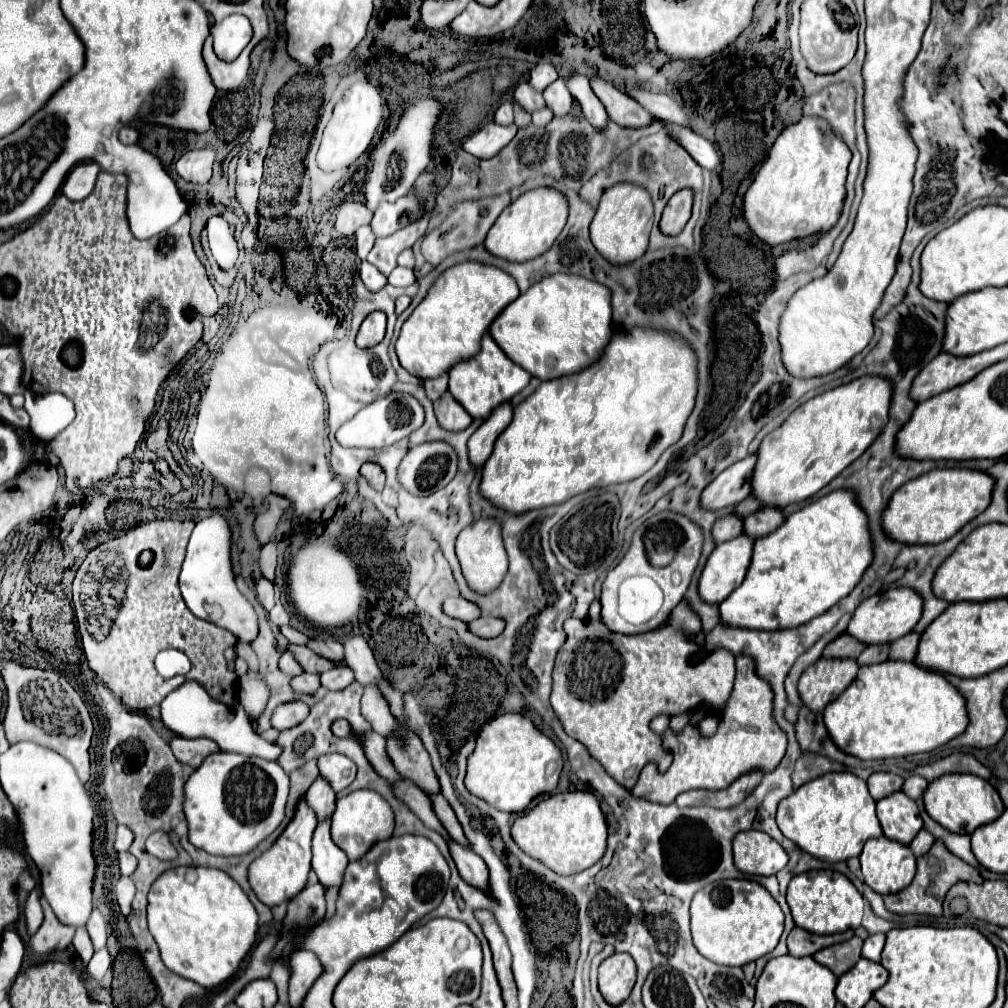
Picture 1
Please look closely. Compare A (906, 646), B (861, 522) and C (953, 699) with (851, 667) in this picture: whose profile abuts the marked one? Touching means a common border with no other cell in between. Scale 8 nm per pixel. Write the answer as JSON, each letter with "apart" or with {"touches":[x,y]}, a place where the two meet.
{"A":"apart","B":"apart","C":{"touches":[843,690]}}

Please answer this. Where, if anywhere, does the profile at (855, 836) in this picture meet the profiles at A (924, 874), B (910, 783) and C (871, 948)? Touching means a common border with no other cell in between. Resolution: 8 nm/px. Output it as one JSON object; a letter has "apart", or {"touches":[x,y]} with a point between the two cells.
{"A":"apart","B":"apart","C":"apart"}

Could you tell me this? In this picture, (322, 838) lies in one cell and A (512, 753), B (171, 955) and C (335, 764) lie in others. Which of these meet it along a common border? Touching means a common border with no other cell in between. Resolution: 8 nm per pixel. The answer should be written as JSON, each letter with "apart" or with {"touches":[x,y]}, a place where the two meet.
{"A":"apart","B":"apart","C":"apart"}

